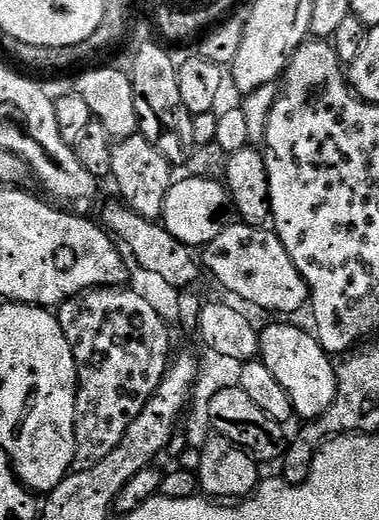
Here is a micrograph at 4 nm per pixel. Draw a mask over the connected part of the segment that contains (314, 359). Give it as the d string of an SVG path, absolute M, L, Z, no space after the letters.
M271 325L259 334L259 357L273 371L277 383L285 387L295 408L295 417L304 421L316 421L331 410L331 404L339 395L332 358L319 346L314 332L298 329L295 325Z

